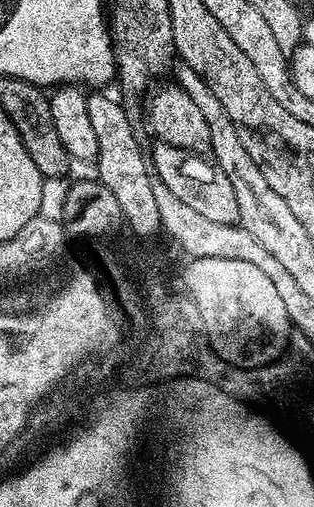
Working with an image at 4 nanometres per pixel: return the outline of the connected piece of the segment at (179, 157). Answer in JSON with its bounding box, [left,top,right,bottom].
[152,143,239,224]

